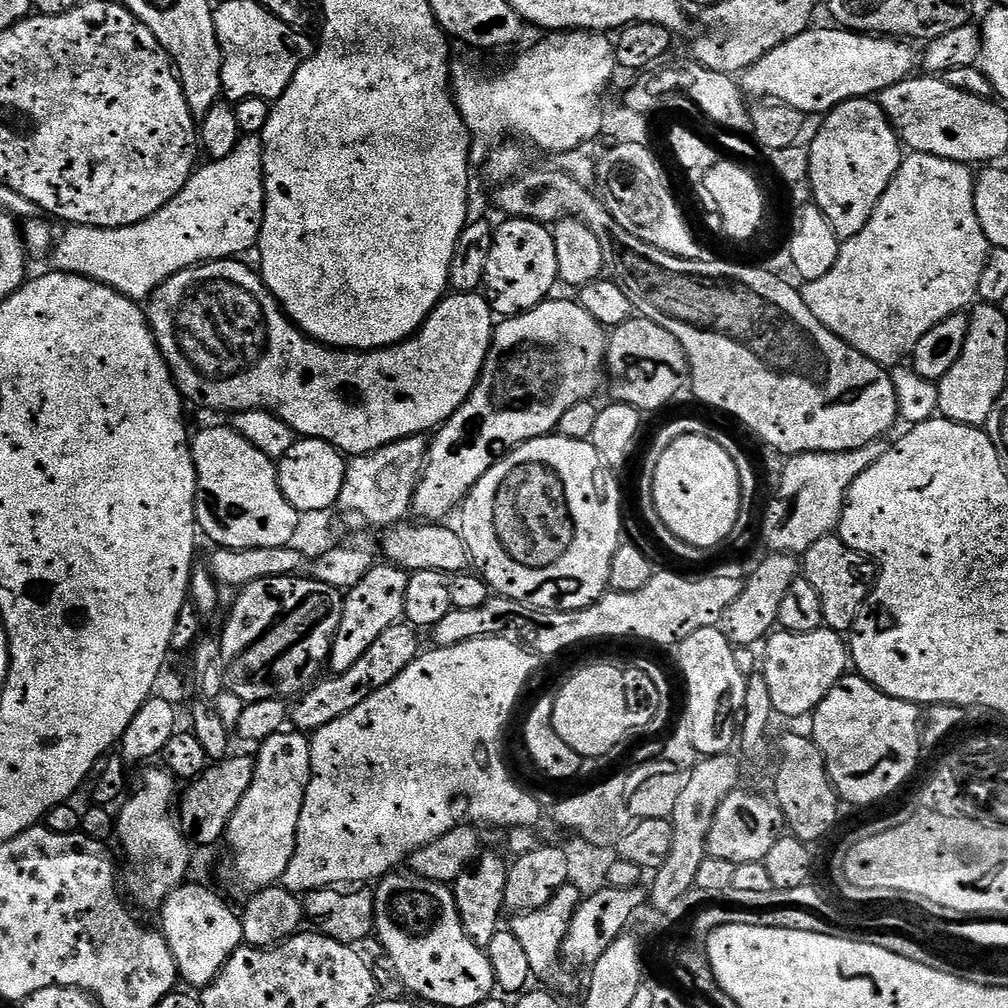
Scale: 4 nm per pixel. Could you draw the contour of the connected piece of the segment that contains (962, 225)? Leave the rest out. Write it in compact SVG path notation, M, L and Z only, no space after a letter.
M912 152L905 155L898 174L890 182L886 194L882 194L870 222L866 222L866 226L861 232L854 234L854 238L841 243L838 262L834 262L830 274L817 280L809 280L803 285L802 295L806 306L812 308L814 318L818 318L818 322L822 322L822 326L826 326L834 334L838 334L838 338L842 338L850 346L854 346L854 350L875 358L882 365L896 366L903 361L900 360L903 356L904 359L911 357L912 351L918 346L918 342L922 342L922 334L934 330L934 326L938 326L938 322L950 318L956 312L971 309L978 297L978 278L982 278L982 270L988 265L988 253L990 251L988 239L982 230L982 222L978 222L978 210L974 206L975 189L974 172L969 165L931 156L925 152Z

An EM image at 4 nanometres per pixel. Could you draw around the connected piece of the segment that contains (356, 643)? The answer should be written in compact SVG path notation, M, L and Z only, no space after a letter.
M390 562L383 563L373 565L362 579L345 593L342 620L335 632L328 663L334 674L350 670L383 630L388 630L403 619L409 573Z

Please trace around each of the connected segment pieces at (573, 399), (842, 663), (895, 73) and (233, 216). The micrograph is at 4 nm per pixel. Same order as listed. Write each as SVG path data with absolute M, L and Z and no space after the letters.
M549 298L543 304L539 304L536 308L531 308L529 312L521 312L519 316L509 316L501 319L495 325L492 333L492 345L488 351L488 357L484 363L484 368L480 372L478 382L474 386L472 393L466 398L459 410L447 420L446 423L440 425L438 431L431 437L428 446L428 463L424 466L424 475L420 477L420 485L416 487L414 494L414 502L412 503L412 512L415 513L421 521L424 522L444 522L447 516L457 511L463 505L464 499L468 497L472 487L482 478L482 474L486 474L486 470L490 470L508 455L513 448L520 447L521 444L530 442L539 436L546 436L555 433L562 422L562 414L566 414L566 410L570 410L570 406L578 406L578 402L583 400L592 400L595 392L600 388L600 375L603 377L606 372L606 357L608 354L608 336L603 324L598 323L590 314L586 314L586 310L575 299L572 300L556 300L557 298Z
M819 628L806 634L773 631L763 645L762 674L770 686L770 698L774 702L774 713L780 716L804 716L816 711L822 698L850 668L850 648L845 637L830 628Z
M810 26L802 34L774 46L774 50L770 50L762 58L758 58L758 62L745 68L742 73L744 92L749 97L756 96L752 98L767 98L772 102L794 106L794 110L805 114L827 114L848 100L875 97L890 86L909 79L917 71L915 68L918 68L918 52L912 49L915 47L911 43L903 39L883 34L849 32L847 28L839 26L816 27Z
M244 134L241 135L238 146L234 146L234 150L221 160L212 160L208 165L197 167L192 177L186 182L186 186L180 193L170 202L166 202L166 206L162 206L162 210L158 210L154 214L150 214L150 218L146 218L141 224L131 224L130 226L122 226L121 228L91 228L90 226L82 226L74 224L65 227L65 232L59 233L58 239L54 244L54 251L51 253L51 267L57 272L72 272L75 276L85 276L87 280L93 280L99 284L110 286L116 292L122 293L126 298L137 302L147 301L148 297L155 292L160 284L165 284L174 274L178 274L187 268L194 268L197 264L206 264L209 260L230 260L233 258L243 257L247 248L255 249L260 239L260 231L262 230L262 218L264 217L264 141L259 135Z

